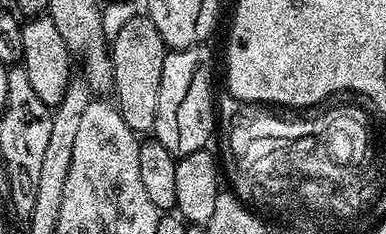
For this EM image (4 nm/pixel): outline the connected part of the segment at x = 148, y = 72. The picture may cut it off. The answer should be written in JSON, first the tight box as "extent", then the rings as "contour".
{"extent":[110,16,166,136],"contour":[[[147,16],[132,18],[120,29],[118,36],[110,40],[110,53],[114,68],[114,105],[120,111],[122,120],[126,120],[138,136],[155,131],[158,88],[162,88],[162,64],[166,53],[158,28],[154,28],[152,19]]]}

